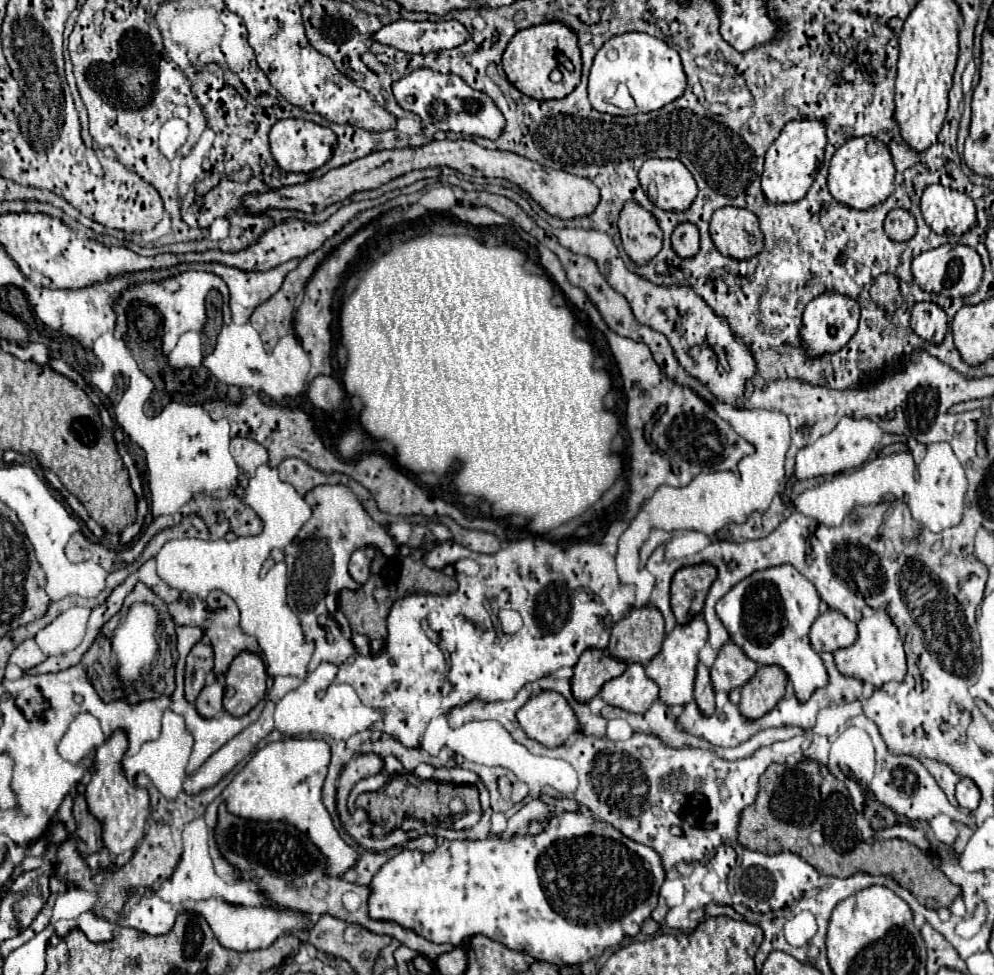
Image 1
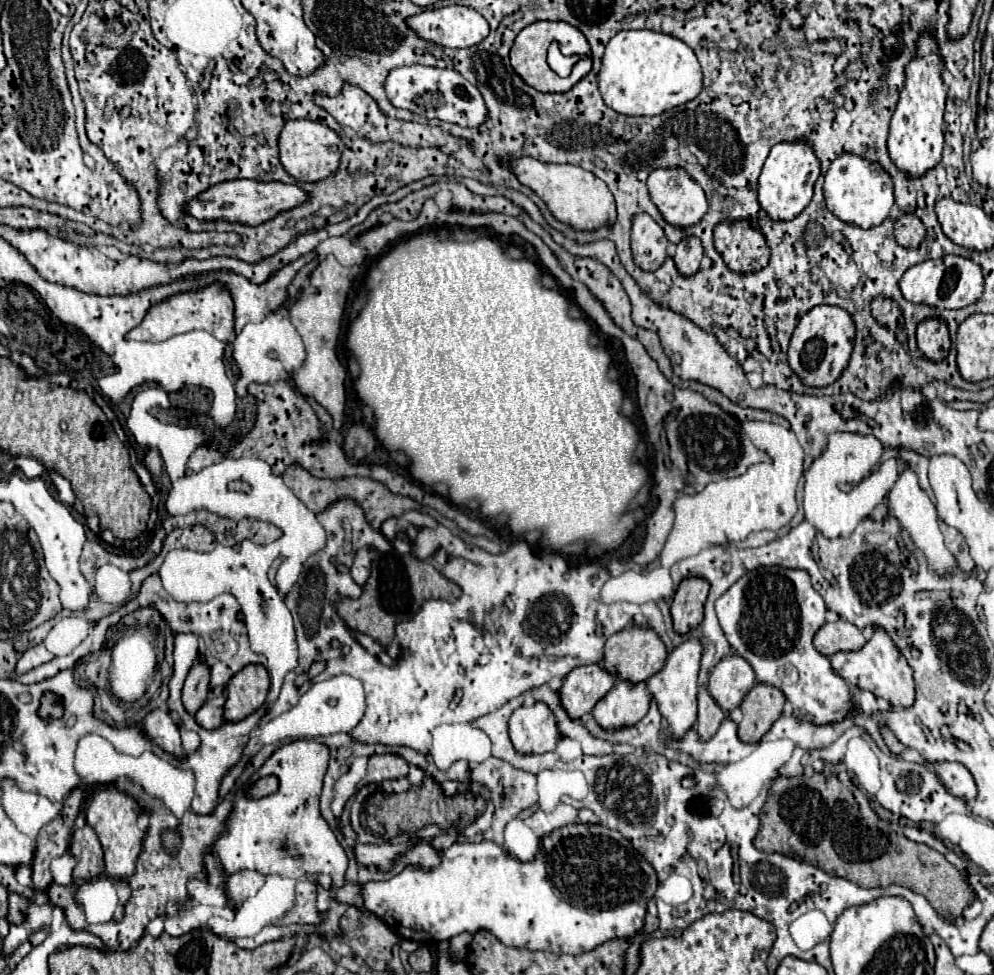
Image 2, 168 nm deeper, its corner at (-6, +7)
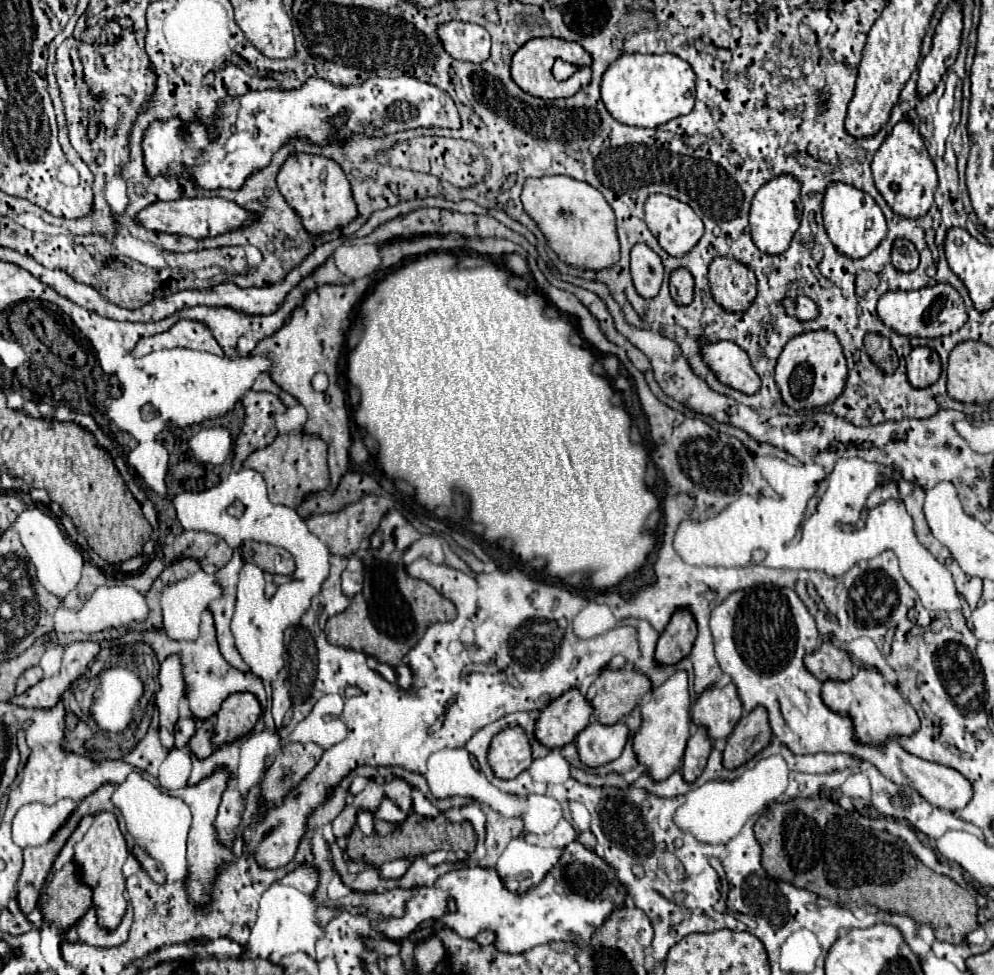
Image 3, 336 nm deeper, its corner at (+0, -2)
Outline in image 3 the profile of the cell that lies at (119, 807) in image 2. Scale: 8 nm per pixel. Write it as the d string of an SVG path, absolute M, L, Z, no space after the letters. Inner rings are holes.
M97 813L93 825L83 835L81 841L75 843L75 857L73 861L81 867L81 879L93 889L93 903L97 907L99 923L107 929L115 929L125 913L125 877L123 877L123 863L129 855L125 837L119 829L117 817L113 813Z

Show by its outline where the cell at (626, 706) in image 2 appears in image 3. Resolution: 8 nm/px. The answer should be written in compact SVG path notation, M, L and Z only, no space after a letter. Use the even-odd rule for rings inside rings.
M593 719L579 735L577 735L577 749L581 761L589 767L597 767L617 759L629 739L629 727L623 721L615 725L603 725Z

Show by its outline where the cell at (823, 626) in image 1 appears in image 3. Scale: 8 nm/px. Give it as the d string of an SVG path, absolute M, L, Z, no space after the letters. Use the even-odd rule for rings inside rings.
M823 643L817 651L809 653L805 657L805 667L819 681L827 681L827 679L845 681L845 679L851 679L855 673L849 653L835 647L833 643Z

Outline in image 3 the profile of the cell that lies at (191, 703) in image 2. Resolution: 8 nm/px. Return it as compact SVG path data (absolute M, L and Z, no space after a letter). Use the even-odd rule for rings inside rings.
M181 717L175 725L175 747L185 747L187 741L191 739L191 735L195 733L195 719L189 717Z

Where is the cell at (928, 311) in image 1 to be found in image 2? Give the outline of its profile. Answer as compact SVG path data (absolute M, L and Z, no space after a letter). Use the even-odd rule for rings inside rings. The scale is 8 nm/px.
M925 320L917 326L917 348L923 352L925 358L933 362L941 362L951 348L949 332L943 320Z

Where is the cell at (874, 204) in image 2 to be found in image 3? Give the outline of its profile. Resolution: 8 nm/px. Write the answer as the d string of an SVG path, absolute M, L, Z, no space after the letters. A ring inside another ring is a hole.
M833 181L827 187L823 197L823 221L831 243L849 257L869 255L887 235L885 217L875 199L853 185L843 185L843 181Z

